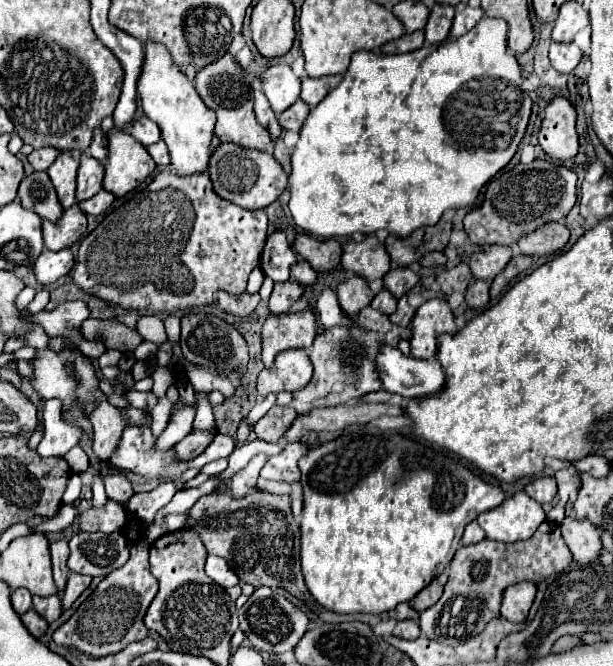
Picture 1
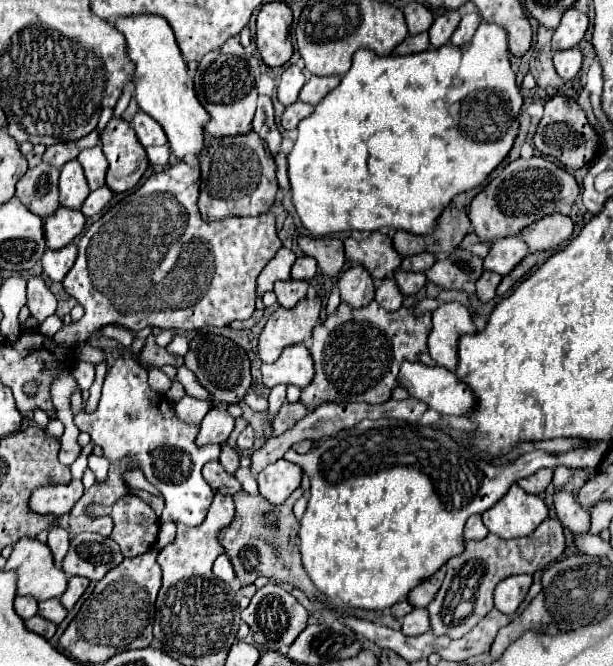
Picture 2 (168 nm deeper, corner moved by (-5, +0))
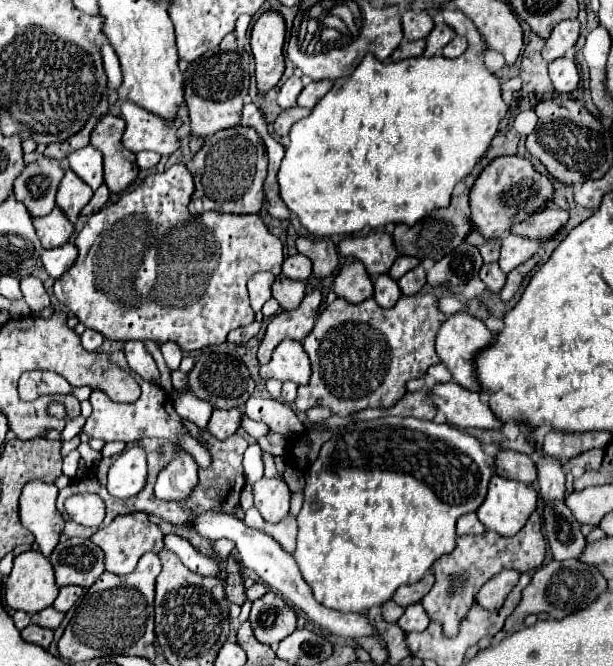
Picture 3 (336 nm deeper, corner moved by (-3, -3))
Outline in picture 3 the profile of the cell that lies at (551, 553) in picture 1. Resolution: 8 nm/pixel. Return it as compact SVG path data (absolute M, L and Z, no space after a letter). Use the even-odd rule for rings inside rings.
M537 512L529 516L529 522L513 538L499 536L493 530L487 530L485 534L479 536L459 536L455 550L443 554L433 564L435 584L429 590L429 594L421 598L421 604L431 620L443 624L443 632L447 636L455 636L467 610L475 604L475 596L479 588L489 578L493 578L505 568L513 568L517 572L529 572L539 568L543 560L545 560L545 538L541 530L541 516Z

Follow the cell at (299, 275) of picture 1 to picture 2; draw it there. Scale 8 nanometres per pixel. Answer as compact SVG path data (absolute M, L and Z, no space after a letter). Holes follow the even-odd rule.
M299 257L291 269L291 277L293 279L303 279L303 281L309 281L313 275L317 273L317 263L313 257Z

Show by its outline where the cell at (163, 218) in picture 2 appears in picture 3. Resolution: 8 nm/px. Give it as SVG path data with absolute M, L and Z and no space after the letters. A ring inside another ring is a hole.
M173 164L163 174L157 172L147 176L118 201L91 214L75 238L79 253L75 264L59 280L55 280L53 292L57 300L63 302L81 324L97 330L109 340L151 340L157 346L175 342L183 352L223 344L231 330L251 324L255 320L255 312L249 306L247 280L255 272L263 270L279 276L283 264L283 244L267 230L259 214L237 216L205 212L195 220L197 230L183 228L185 224L193 224L187 210L191 194L191 172L185 164Z

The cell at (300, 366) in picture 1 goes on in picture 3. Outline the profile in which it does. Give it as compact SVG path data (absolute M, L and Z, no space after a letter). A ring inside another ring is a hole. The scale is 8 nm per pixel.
M283 340L277 350L273 352L271 362L261 366L261 378L263 380L281 380L281 382L295 382L295 384L307 384L309 382L309 358L297 340Z

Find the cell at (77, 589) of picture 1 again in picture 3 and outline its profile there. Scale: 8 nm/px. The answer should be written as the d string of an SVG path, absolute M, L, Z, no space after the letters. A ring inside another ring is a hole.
M65 586L65 588L61 588L57 600L53 602L55 610L59 610L59 612L67 612L67 610L75 604L75 600L81 596L81 592L83 592L81 586Z

